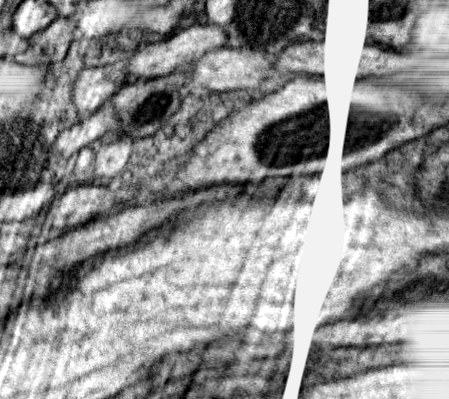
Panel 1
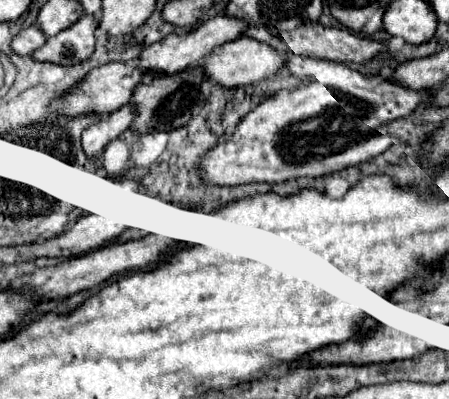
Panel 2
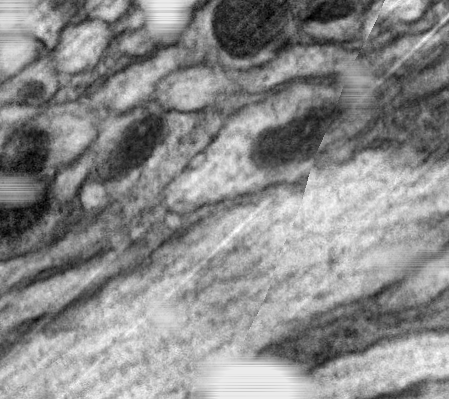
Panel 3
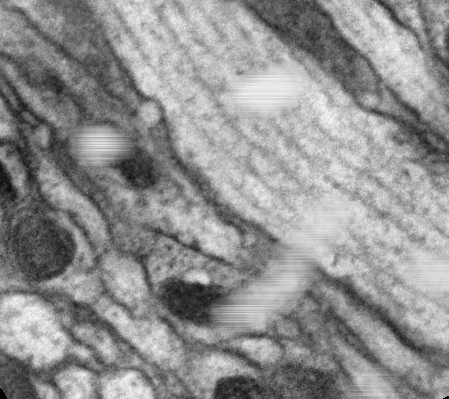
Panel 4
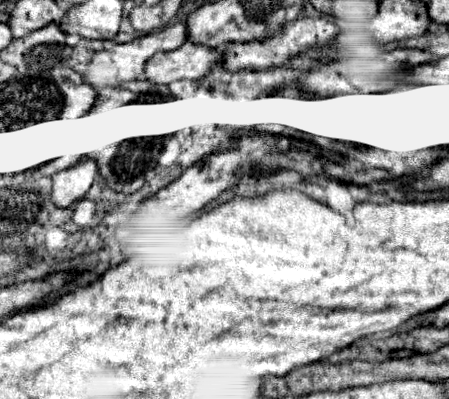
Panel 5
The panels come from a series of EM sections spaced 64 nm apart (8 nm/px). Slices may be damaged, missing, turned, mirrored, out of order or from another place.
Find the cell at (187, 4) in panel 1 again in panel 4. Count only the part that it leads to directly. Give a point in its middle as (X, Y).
(104, 345)

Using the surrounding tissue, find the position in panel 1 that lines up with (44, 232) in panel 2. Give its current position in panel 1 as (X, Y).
(25, 210)

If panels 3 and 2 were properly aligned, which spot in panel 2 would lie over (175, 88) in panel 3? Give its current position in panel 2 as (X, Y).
(210, 61)

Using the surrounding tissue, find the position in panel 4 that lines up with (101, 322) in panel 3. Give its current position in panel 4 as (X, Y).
(371, 266)

